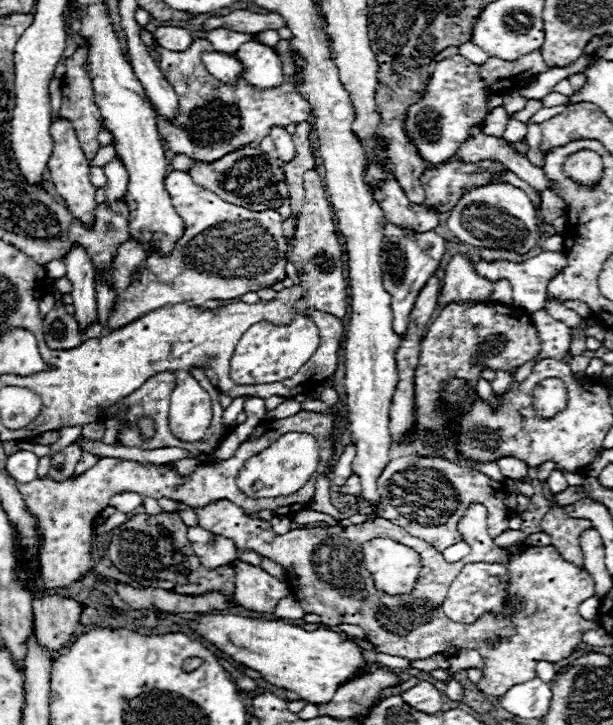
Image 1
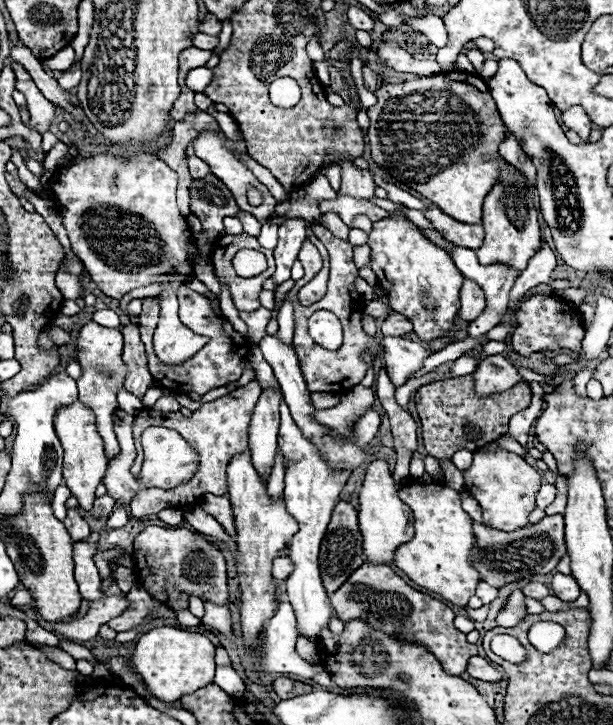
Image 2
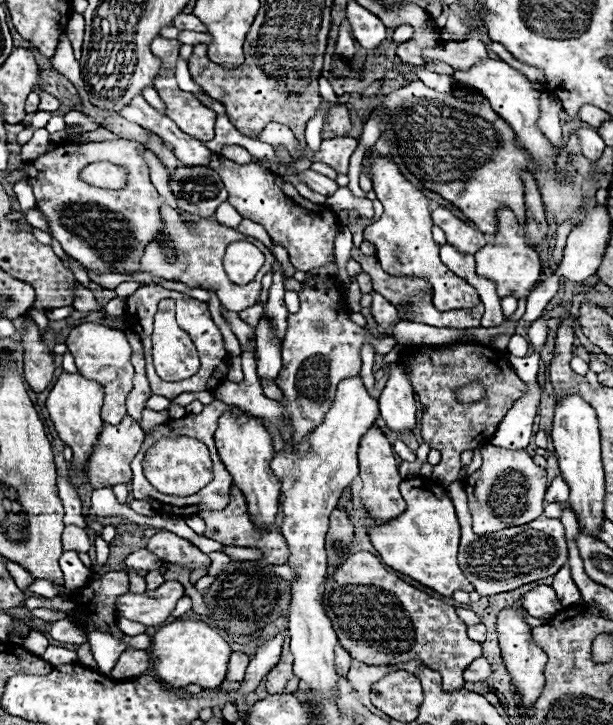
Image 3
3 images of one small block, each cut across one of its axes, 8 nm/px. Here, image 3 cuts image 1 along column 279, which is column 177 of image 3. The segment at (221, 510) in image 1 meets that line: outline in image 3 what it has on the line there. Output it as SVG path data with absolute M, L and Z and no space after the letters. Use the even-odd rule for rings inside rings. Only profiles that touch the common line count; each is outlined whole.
M156 532L148 542L148 550L168 564L190 566L192 570L200 566L210 566L210 558L204 552L200 552L192 542L176 536L174 532Z

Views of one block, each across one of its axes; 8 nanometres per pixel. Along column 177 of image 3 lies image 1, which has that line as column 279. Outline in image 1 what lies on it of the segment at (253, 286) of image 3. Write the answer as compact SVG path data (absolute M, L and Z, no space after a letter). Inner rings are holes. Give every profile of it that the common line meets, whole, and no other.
M170 172L166 176L166 188L172 196L172 204L184 220L184 236L176 240L170 256L158 256L150 252L146 256L144 270L136 274L132 284L118 294L116 308L108 320L104 332L112 332L120 326L138 320L146 312L174 306L194 304L202 306L206 300L230 300L240 298L248 290L270 288L274 282L286 278L286 240L282 230L282 214L278 210L252 212L236 204L228 204L216 194L196 186L186 172Z

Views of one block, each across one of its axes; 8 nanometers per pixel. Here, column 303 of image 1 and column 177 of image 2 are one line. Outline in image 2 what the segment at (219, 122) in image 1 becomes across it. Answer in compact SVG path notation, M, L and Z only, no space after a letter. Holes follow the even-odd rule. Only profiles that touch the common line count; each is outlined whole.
M181 82L181 92L176 100L176 104L172 106L170 110L170 116L176 120L176 122L184 122L184 118L192 112L198 112L196 104L194 104L194 92L186 86L186 84Z

